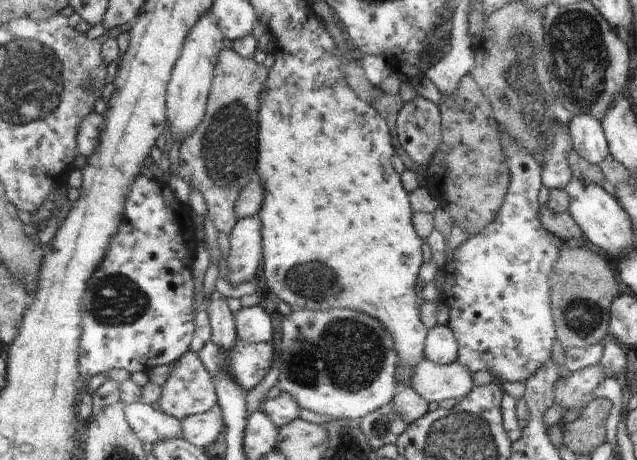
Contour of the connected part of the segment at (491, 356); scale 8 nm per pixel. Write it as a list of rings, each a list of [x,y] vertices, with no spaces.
[[[501,126],[497,129],[497,135],[509,176],[502,206],[496,219],[486,225],[483,233],[468,237],[452,252],[450,261],[440,268],[443,285],[439,299],[447,308],[447,327],[457,344],[456,364],[465,366],[470,372],[489,372],[499,381],[525,384],[530,376],[539,368],[544,368],[551,359],[554,336],[551,335],[553,320],[549,276],[564,243],[546,232],[538,221],[537,194],[542,187],[541,168],[534,161],[532,152],[516,142]]]

